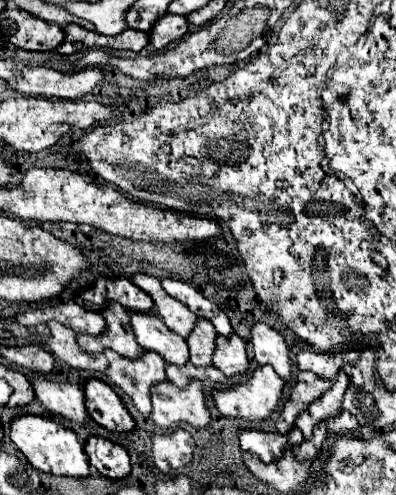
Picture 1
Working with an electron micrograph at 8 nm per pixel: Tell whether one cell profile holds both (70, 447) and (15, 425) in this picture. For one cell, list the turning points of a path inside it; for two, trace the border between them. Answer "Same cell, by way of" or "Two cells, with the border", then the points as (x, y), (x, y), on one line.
Same cell, by way of (69, 439), (47, 444)

